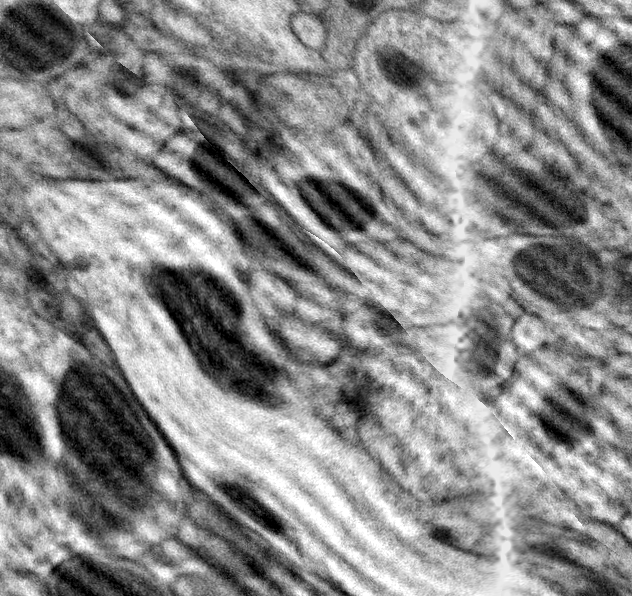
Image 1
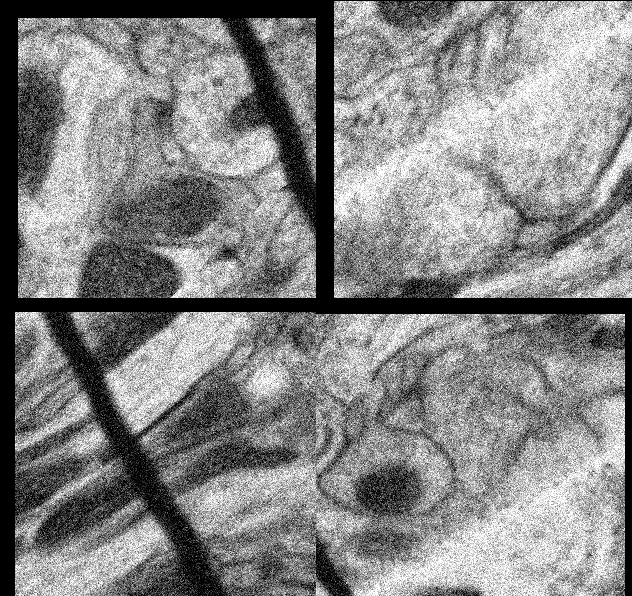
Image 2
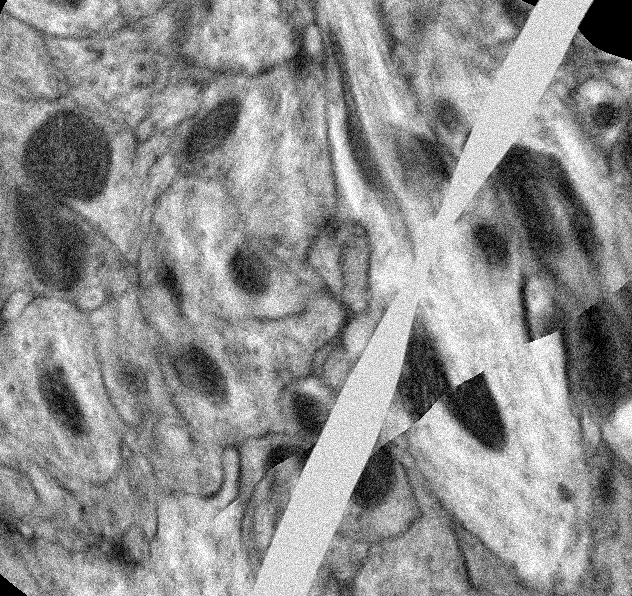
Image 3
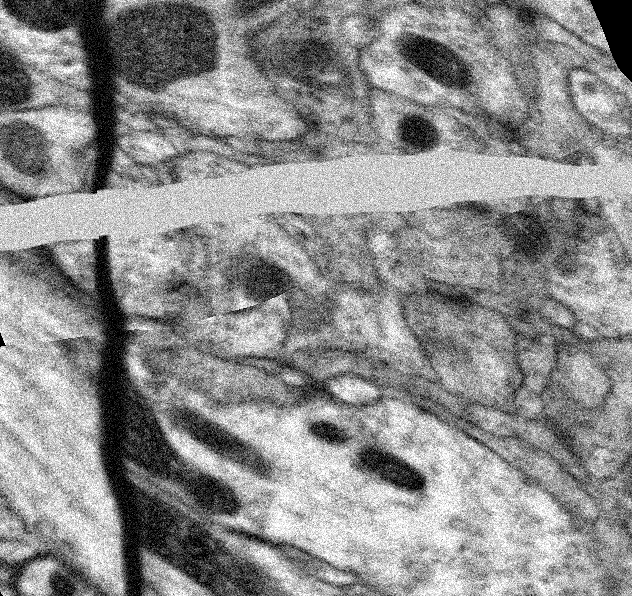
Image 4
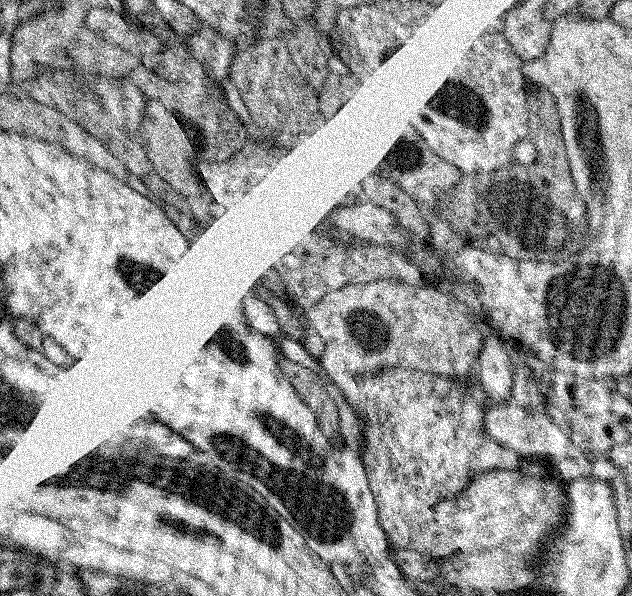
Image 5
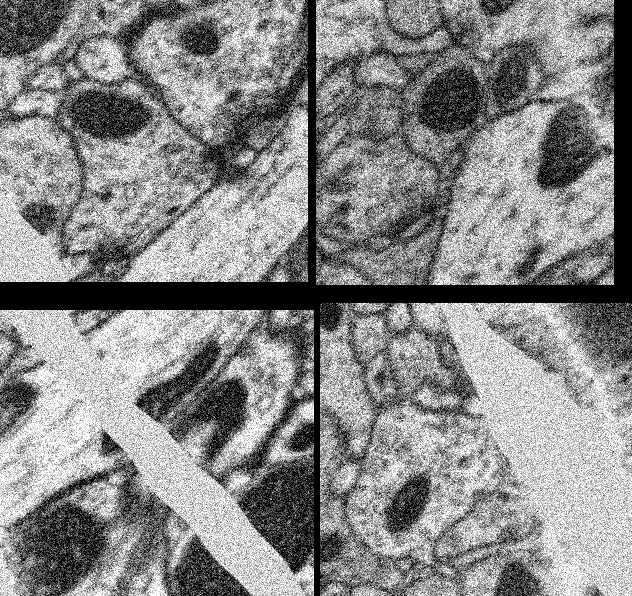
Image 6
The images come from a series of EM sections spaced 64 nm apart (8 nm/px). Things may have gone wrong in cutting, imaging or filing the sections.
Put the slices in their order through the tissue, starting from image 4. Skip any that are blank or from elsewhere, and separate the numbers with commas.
4, 5, 2, 3, 6, 1

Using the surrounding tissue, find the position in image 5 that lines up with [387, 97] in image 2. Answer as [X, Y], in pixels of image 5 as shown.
[597, 402]

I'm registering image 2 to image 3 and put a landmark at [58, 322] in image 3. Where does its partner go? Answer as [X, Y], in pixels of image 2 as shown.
[224, 156]

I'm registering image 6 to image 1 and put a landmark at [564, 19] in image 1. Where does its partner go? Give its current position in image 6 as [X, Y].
[405, 321]

